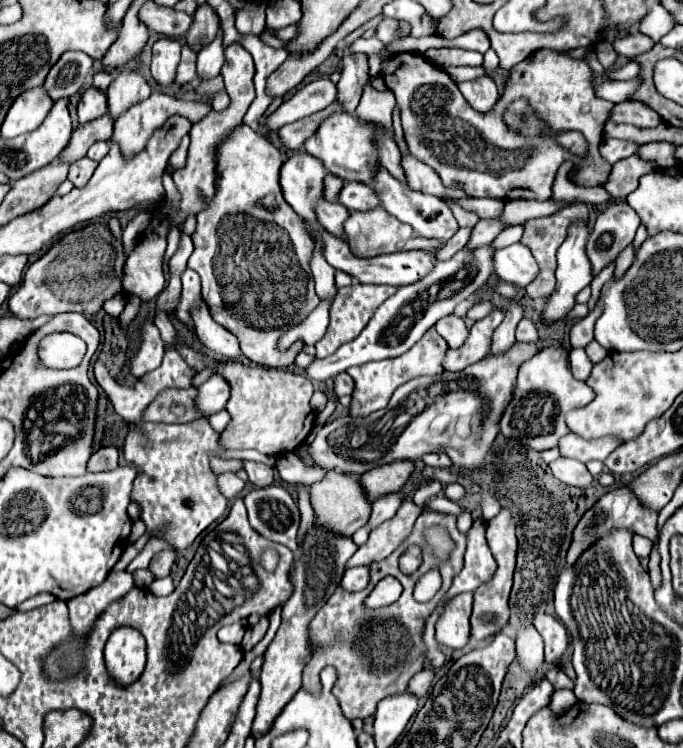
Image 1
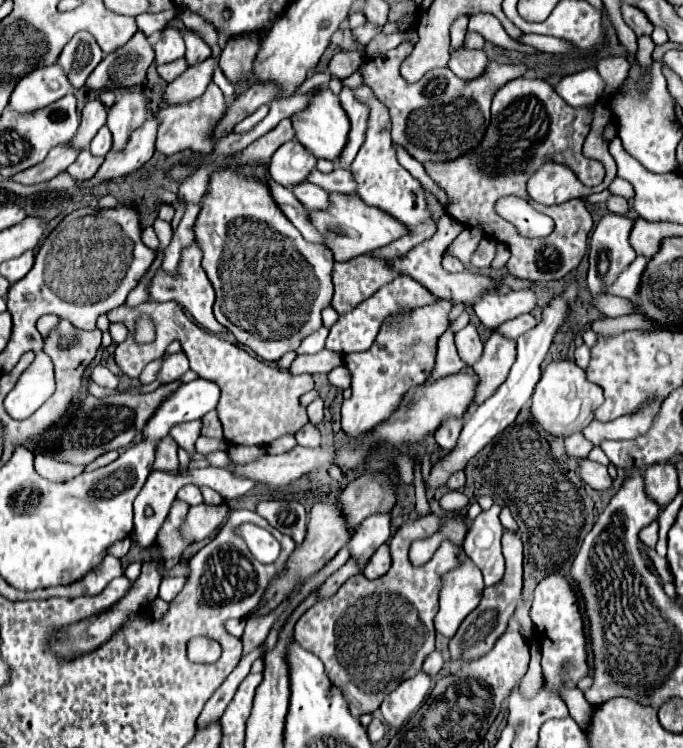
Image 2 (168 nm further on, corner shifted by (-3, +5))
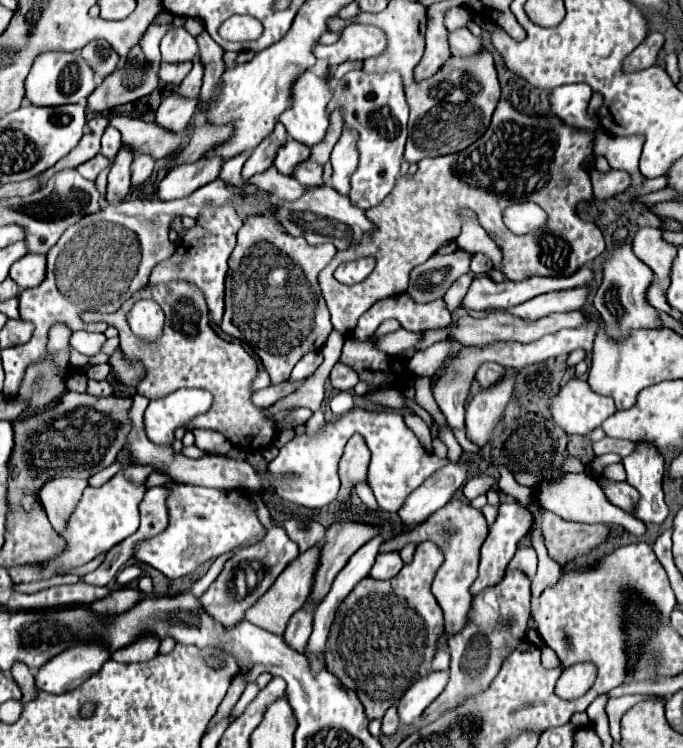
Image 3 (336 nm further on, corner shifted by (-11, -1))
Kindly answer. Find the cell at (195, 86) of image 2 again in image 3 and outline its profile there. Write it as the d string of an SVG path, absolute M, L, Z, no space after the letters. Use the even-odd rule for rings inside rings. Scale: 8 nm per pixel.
M175 92L161 102L155 122L159 126L171 130L171 132L181 132L191 122L197 108L199 108L199 98L197 96L195 98L185 98L185 96Z

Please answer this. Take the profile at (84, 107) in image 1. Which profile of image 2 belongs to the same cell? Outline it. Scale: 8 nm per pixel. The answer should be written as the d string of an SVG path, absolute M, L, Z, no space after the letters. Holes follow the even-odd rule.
M95 98L95 100L89 100L81 112L81 124L79 124L79 130L75 134L75 138L71 140L71 148L75 150L85 150L89 148L91 140L95 138L97 130L105 124L105 118L107 118L107 108Z

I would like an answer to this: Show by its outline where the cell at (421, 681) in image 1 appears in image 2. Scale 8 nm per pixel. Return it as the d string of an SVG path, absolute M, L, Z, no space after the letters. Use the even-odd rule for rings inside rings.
M433 650L427 658L425 658L425 664L423 664L423 672L427 672L429 676L437 676L443 668L443 656L439 650Z

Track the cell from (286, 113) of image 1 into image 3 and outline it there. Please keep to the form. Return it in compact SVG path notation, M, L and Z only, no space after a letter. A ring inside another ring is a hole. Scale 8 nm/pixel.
M213 156L203 158L191 164L179 164L167 172L167 176L157 186L159 200L179 200L183 196L189 196L197 188L213 182L219 178L219 172L223 168L225 158Z

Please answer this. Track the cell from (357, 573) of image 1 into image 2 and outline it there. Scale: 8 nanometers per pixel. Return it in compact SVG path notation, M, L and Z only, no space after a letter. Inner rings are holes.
M383 544L381 548L377 548L377 552L371 556L369 564L365 566L363 574L367 578L379 578L383 574L387 574L387 570L391 568L391 556L389 556L389 546Z

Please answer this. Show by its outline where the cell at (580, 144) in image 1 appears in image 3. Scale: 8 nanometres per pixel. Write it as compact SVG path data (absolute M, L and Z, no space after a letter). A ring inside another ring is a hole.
M595 92L587 114L597 122L597 128L587 130L565 124L553 112L547 116L525 114L519 112L509 100L501 100L493 114L491 126L475 144L457 154L425 158L417 164L419 170L411 178L401 176L391 196L367 212L371 222L377 226L377 232L363 240L357 248L337 252L331 264L319 274L321 292L331 312L333 328L341 334L351 334L357 320L373 304L389 296L403 294L409 284L407 274L411 274L415 266L429 260L443 242L457 238L461 208L473 210L489 238L501 248L503 272L509 280L525 280L531 276L571 276L581 266L603 254L605 238L601 230L593 222L585 222L577 216L577 204L581 200L593 200L589 172L583 168L583 162L593 156L597 136L605 132L599 124L601 106L603 96ZM523 200L533 200L545 208L549 222L539 232L517 236L507 230L501 220L501 212L509 204ZM363 256L377 260L373 272L363 282L345 286L333 278L339 264Z

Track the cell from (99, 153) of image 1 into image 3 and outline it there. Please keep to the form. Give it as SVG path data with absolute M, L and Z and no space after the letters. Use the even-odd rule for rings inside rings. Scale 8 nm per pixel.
M107 126L103 138L101 138L101 154L109 160L115 158L115 154L119 152L121 148L121 134L113 128L113 126Z

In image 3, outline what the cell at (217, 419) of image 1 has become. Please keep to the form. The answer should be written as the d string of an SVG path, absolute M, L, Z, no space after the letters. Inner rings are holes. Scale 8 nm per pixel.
M195 428L195 446L205 450L205 452L213 452L217 456L223 456L227 452L233 450L233 444L217 430L207 430L207 428Z

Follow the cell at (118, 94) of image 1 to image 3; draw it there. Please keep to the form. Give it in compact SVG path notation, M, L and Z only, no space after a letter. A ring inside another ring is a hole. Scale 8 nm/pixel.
M123 146L113 160L111 172L109 172L109 184L107 184L107 202L121 202L131 192L131 174L129 166L135 158L135 152L131 148Z

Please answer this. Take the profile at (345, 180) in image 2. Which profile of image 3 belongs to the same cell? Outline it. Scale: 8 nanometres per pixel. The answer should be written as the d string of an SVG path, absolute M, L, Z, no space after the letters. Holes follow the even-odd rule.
M307 160L303 164L299 164L299 168L293 174L301 184L305 184L307 188L315 188L315 186L323 186L327 184L323 180L323 166L317 164L315 160Z

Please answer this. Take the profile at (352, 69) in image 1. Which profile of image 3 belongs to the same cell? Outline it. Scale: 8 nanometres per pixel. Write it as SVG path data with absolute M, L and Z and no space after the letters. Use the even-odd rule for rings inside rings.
M343 128L343 134L331 152L331 164L333 164L331 186L341 194L349 194L349 190L351 190L349 180L355 174L357 164L359 164L357 140L359 140L359 136L355 136L355 132L351 132L351 128Z

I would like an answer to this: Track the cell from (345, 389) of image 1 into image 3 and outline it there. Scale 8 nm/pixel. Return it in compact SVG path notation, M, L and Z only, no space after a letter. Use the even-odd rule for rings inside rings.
M337 362L337 364L333 366L329 380L331 380L333 388L337 388L337 390L351 390L351 388L355 388L355 384L359 382L355 370L349 368L349 366L345 366L345 364L341 364L341 362Z

